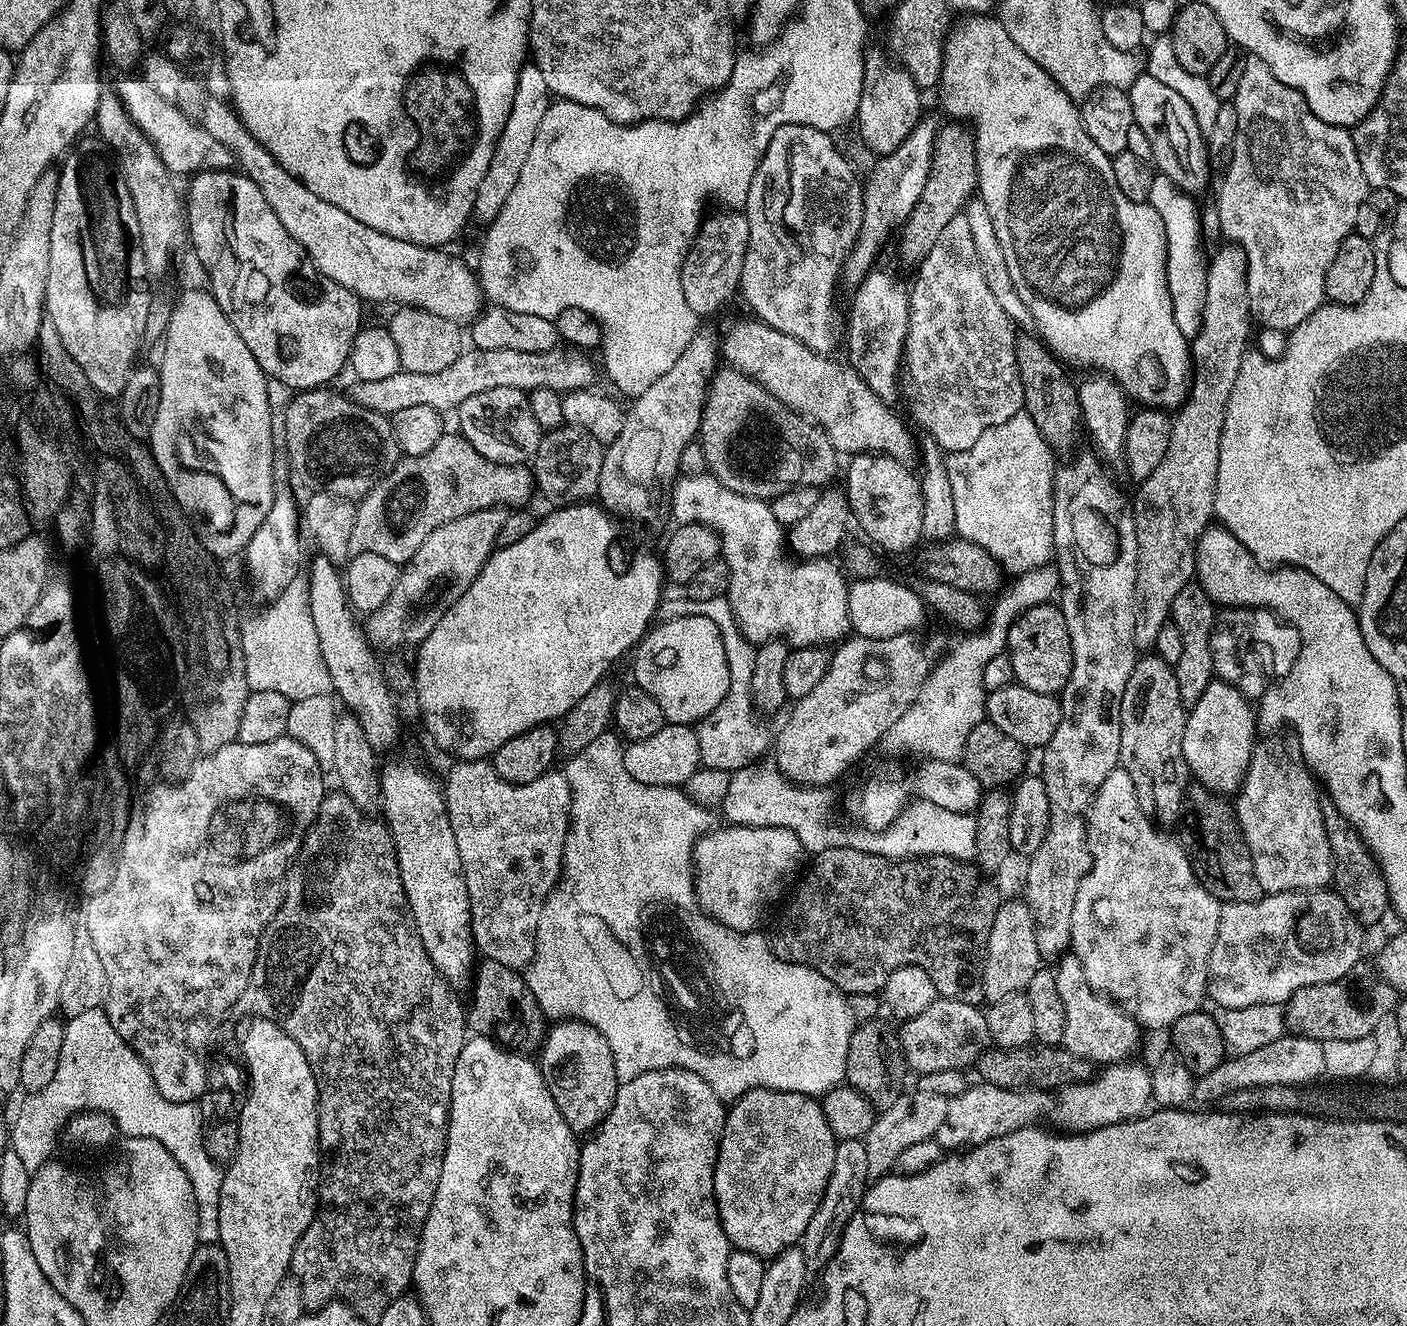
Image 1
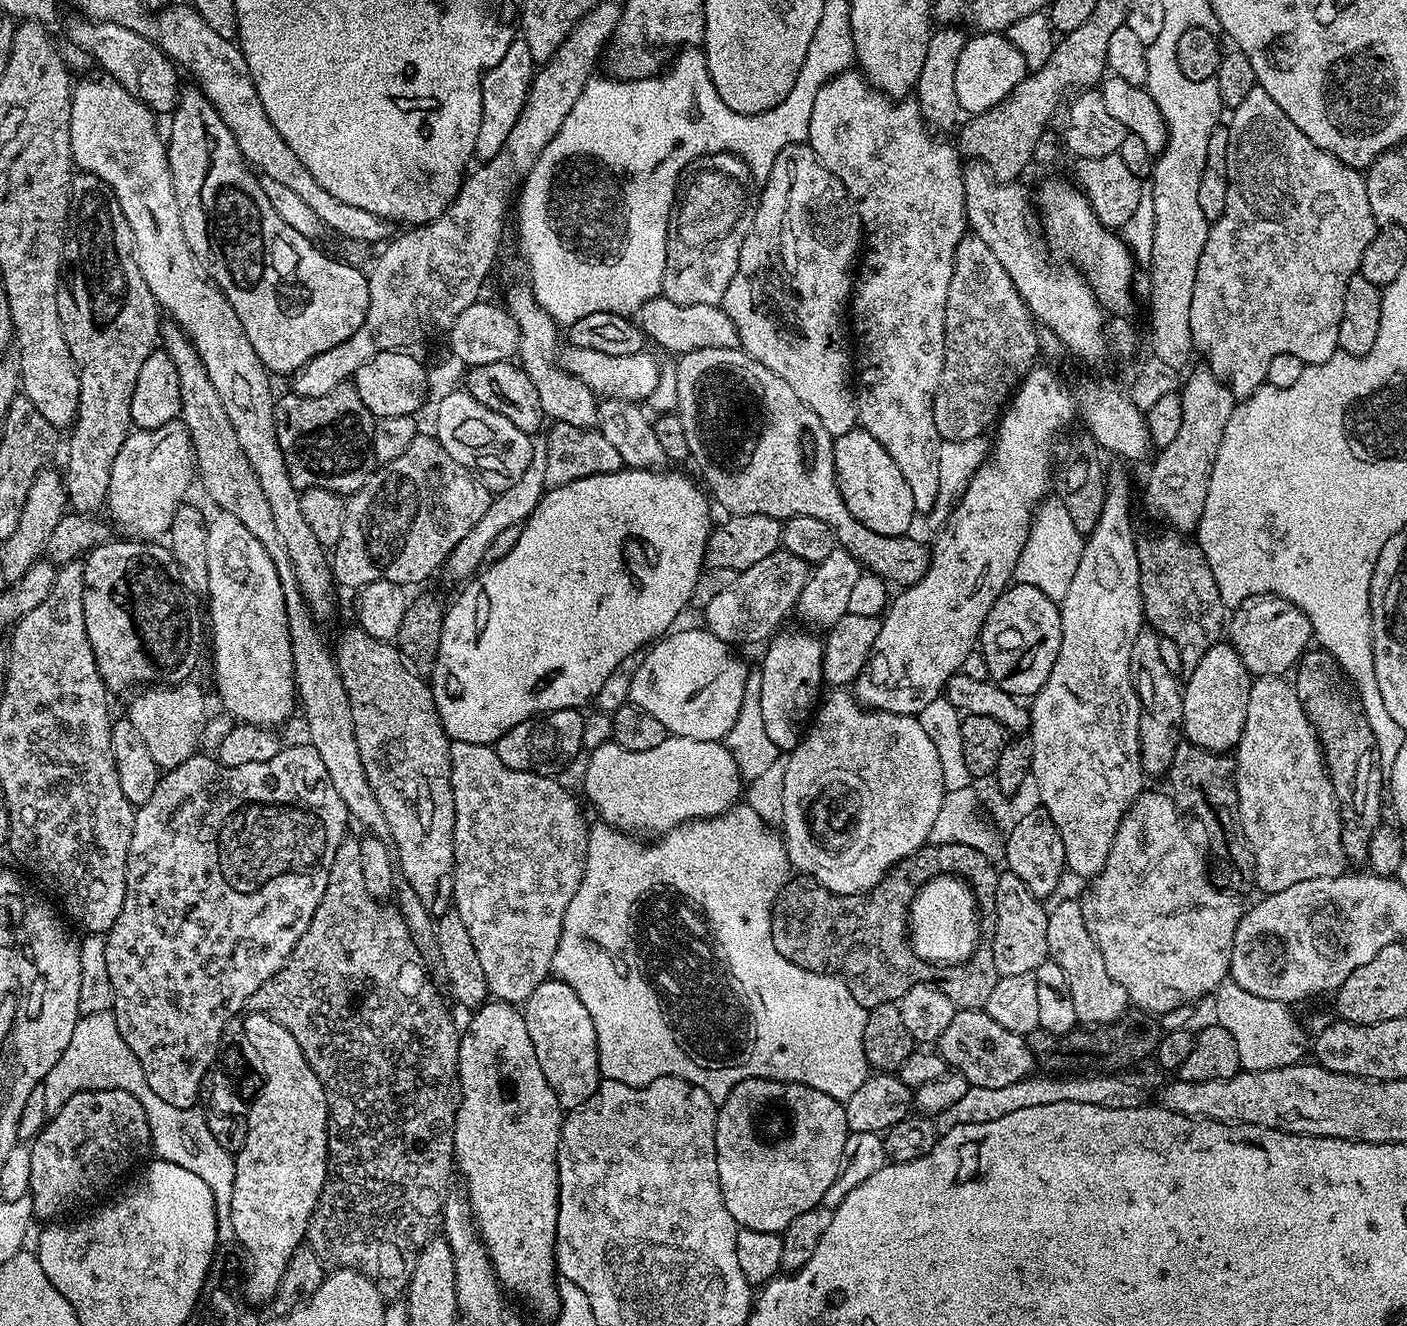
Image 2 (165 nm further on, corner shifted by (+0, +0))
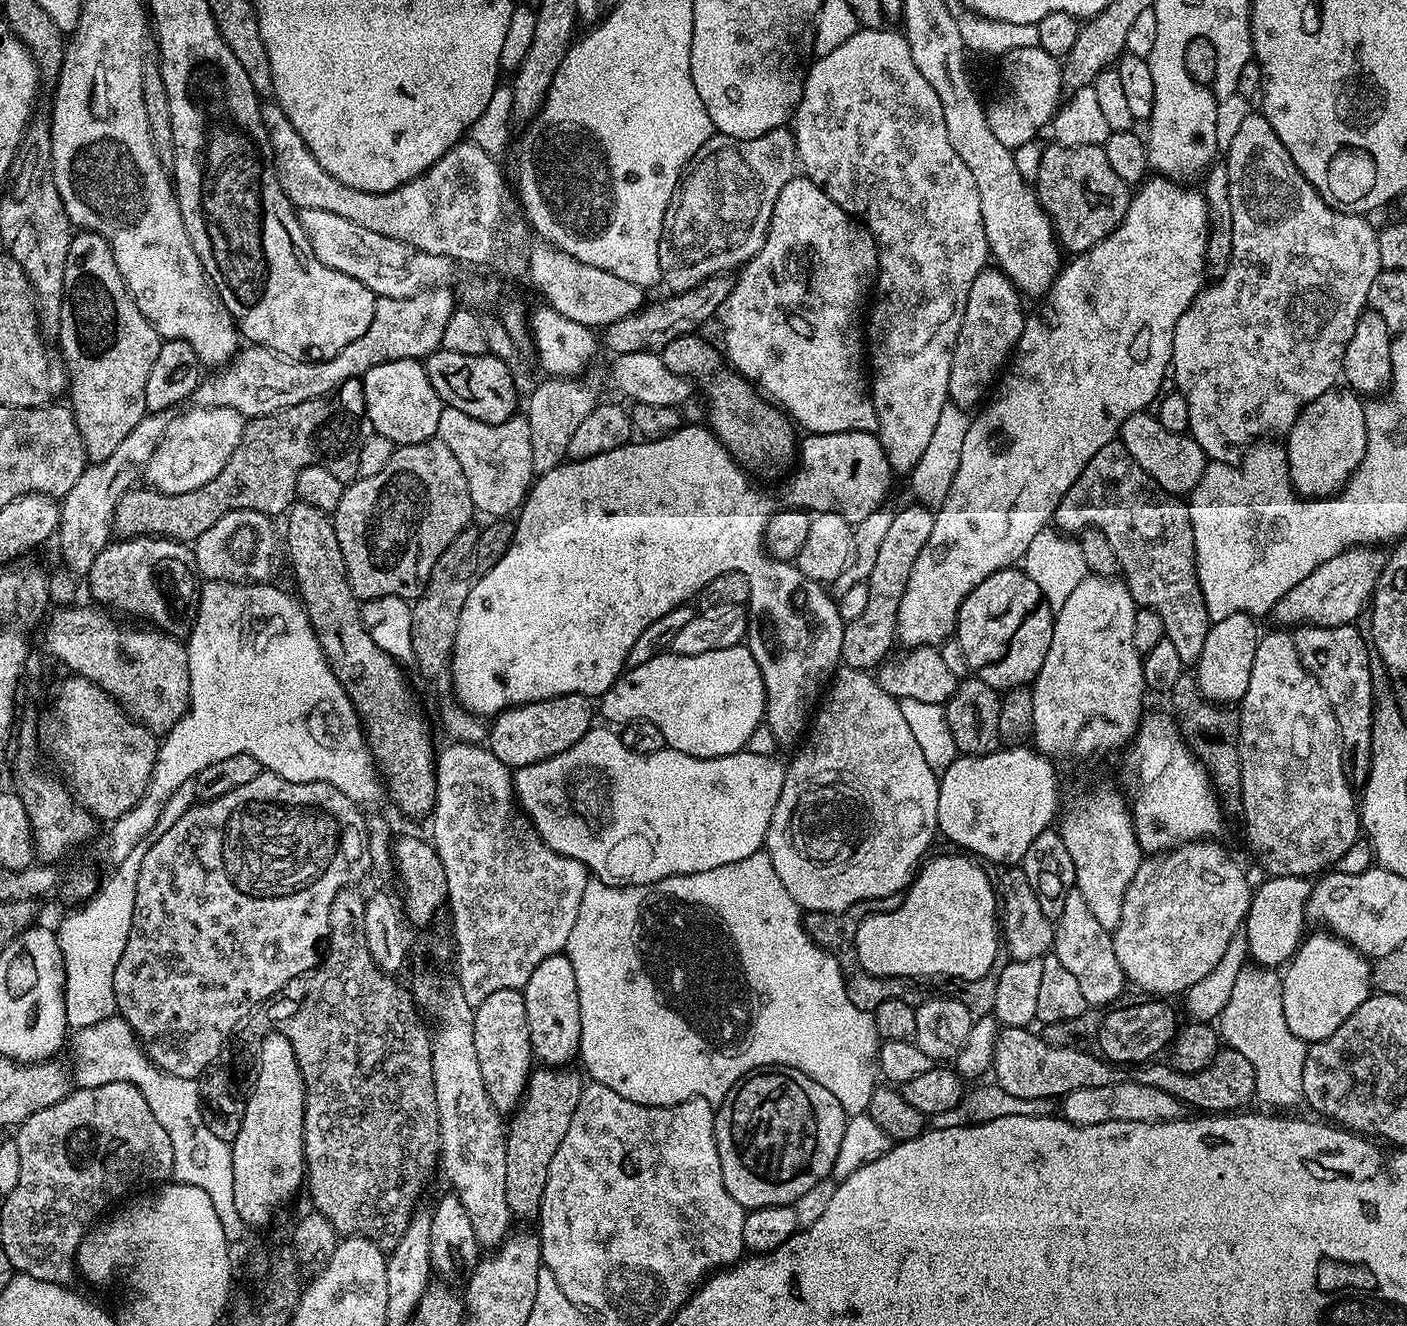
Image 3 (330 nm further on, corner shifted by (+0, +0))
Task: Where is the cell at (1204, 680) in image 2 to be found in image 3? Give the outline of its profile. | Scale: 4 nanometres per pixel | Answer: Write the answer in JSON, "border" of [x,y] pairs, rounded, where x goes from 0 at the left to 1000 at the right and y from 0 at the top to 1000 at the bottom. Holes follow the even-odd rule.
{"border":[[[886,462],[874,463],[874,466],[859,470],[854,496],[851,496],[849,502],[849,509],[854,523],[861,530],[876,532],[886,523],[886,517],[888,517],[888,505],[891,503],[891,490],[894,490],[897,479],[893,471],[893,468]]]}

